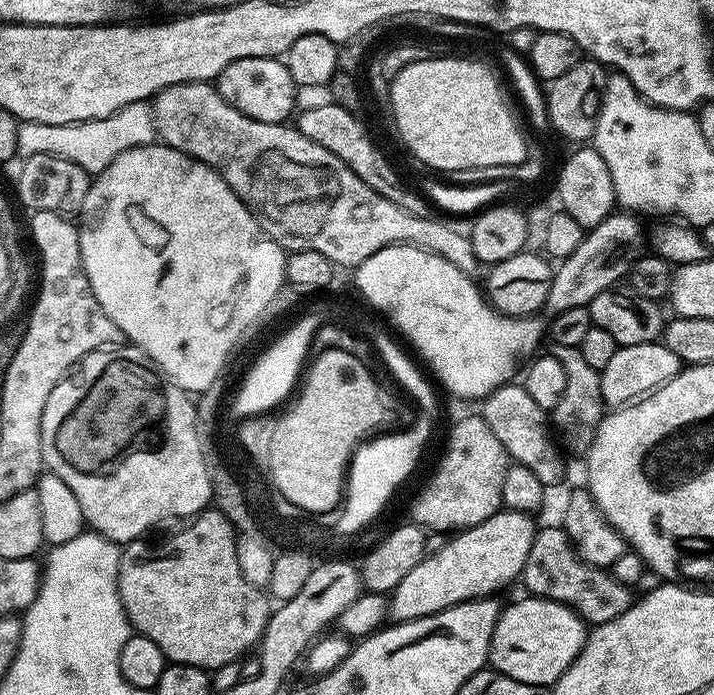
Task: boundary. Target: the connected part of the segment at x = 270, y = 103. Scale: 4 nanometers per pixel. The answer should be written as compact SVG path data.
M238 58L238 62L230 62L230 66L222 70L214 83L218 94L222 94L222 98L226 98L230 106L234 106L234 110L246 114L246 118L254 118L267 124L282 124L297 111L298 85L284 65L283 59Z

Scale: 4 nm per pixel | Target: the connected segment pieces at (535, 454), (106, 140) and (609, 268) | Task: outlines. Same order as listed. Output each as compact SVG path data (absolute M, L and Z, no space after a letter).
M519 383L503 384L501 388L484 397L482 407L482 419L488 423L490 430L494 430L494 438L502 442L515 463L526 466L526 470L534 470L534 474L538 474L538 478L546 486L563 482L566 456L550 435L549 413L542 406L538 406L538 402L534 402L534 398L530 398L530 394L526 394L526 390Z
M147 100L134 102L130 106L122 106L114 114L97 120L87 120L66 126L46 126L46 122L23 121L18 127L17 153L21 157L34 154L54 154L58 158L66 158L70 162L78 162L82 170L90 174L98 174L131 148L157 143L156 119L152 113L152 105Z
M627 210L613 211L612 215L606 217L603 222L592 229L585 231L584 240L565 260L559 261L558 267L552 274L552 285L548 291L548 302L546 305L549 313L555 314L562 310L574 310L575 308L587 308L588 303L598 294L602 294L608 288L616 288L619 280L629 275L632 264L639 256L646 252L646 232L640 225L641 217Z

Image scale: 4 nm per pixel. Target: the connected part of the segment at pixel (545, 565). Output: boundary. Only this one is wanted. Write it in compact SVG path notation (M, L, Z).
M563 526L541 527L537 531L534 542L530 546L530 554L526 554L526 566L522 573L523 584L525 593L541 596L544 600L562 602L567 608L573 608L588 626L610 622L610 618L618 618L618 614L626 614L626 610L634 602L633 589L629 585L618 582L618 578L614 578L607 567L586 562L576 553L576 547L572 545L572 540Z

